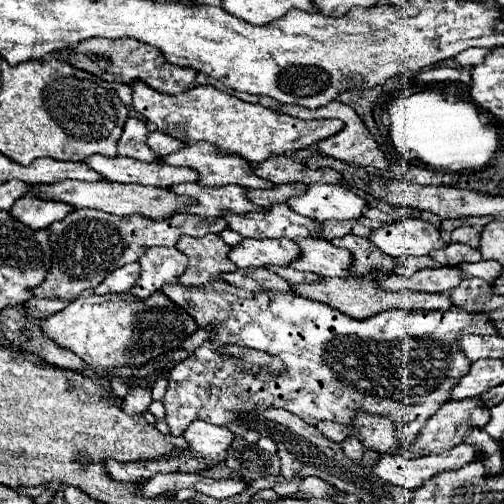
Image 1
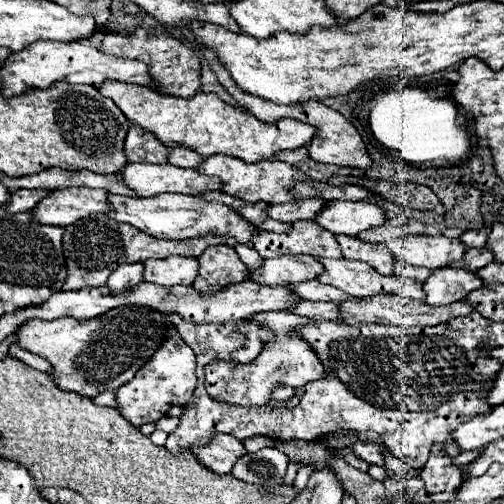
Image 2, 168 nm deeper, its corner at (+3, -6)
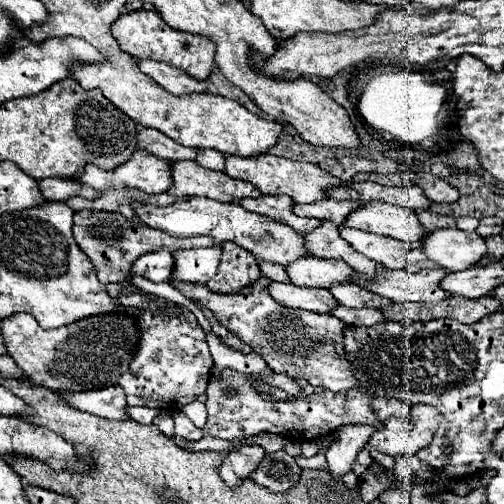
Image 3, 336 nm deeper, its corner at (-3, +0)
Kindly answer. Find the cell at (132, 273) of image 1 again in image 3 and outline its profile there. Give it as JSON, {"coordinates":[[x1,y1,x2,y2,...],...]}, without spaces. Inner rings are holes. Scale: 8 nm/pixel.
{"coordinates":[[159,248,159,250,139,256,139,260,135,260,131,272,139,274,147,280,153,280,153,282,165,282,171,278,173,268,175,268,173,254,165,248]]}

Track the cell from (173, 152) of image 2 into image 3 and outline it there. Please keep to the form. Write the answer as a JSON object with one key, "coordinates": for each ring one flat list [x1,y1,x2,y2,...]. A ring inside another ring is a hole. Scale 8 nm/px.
{"coordinates":[[201,148,199,150,199,156,197,156,197,162,209,170,219,170,223,172,225,170,225,156,217,150,205,150]]}

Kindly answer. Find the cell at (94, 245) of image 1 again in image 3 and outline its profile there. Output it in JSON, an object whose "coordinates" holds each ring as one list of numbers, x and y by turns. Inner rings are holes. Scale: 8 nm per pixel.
{"coordinates":[[79,210,73,216,73,236,79,244,79,248,89,256,93,262,99,280,103,284,109,282,123,282,131,274,133,262,143,256,145,252,151,252,155,248,167,248,171,252,185,250,185,248,203,248,215,244,209,236,195,236,195,238,179,238,171,236,167,232,149,228,149,226,135,226,129,220,125,220,121,214,111,212,91,212,91,210]]}

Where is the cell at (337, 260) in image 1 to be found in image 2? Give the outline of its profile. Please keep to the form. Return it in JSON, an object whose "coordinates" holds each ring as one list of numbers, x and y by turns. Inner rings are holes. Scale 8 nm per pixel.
{"coordinates":[[319,258,319,262,325,266,325,270,321,272,321,276,317,276,319,282,325,282,325,284,331,284,339,290,343,290,345,294,349,296,355,296,355,298,367,298,367,296,373,296,373,294,399,294,403,298,409,298,409,300,423,300,425,298,425,292,421,288,421,282,417,280,411,280,411,278,401,278,397,274,393,276,381,276,373,266,369,266,367,262,361,262,361,260,347,260,347,258,339,258,339,260,331,260,331,258]]}

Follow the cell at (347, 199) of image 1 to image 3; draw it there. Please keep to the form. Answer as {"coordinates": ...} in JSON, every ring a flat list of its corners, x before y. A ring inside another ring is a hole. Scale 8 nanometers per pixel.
{"coordinates":[[371,200,369,204,365,204,363,210,353,212,345,220,345,224,351,228,357,228,357,230,403,240,411,248,417,248,429,234,421,226,415,210,379,202,379,200]]}

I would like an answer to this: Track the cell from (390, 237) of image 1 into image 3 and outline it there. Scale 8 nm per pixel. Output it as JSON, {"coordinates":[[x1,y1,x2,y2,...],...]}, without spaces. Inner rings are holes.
{"coordinates":[[459,228,431,232,423,246,425,254,433,262,451,272,471,268,487,254,485,238,481,238,477,232,463,232]]}

